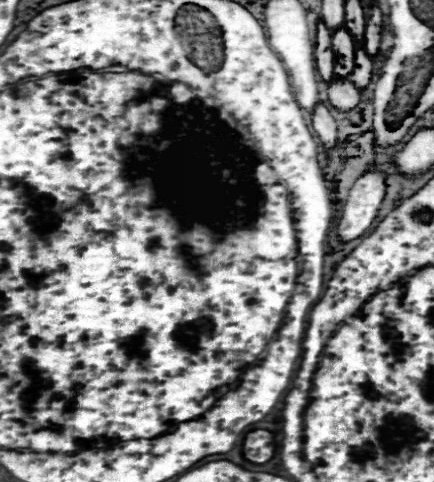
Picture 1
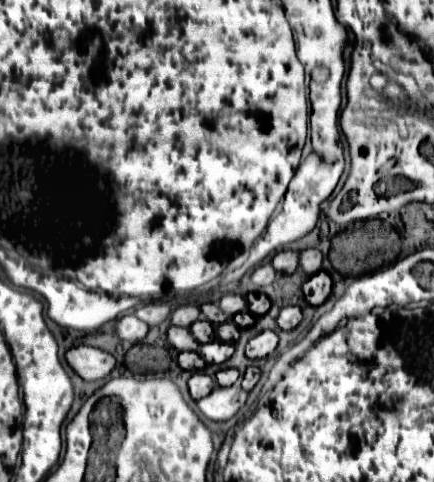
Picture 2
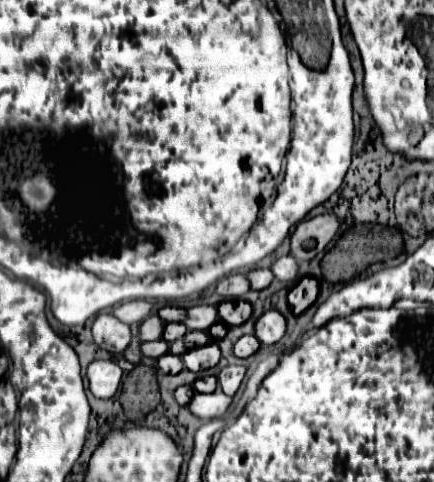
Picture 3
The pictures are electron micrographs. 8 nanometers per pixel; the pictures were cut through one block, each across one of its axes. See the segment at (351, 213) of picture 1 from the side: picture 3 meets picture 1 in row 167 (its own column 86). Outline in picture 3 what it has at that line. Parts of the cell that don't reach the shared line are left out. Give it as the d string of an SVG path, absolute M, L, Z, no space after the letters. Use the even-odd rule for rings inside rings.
M94 360L88 366L86 376L88 376L88 382L90 382L92 394L96 398L108 400L108 398L112 398L118 392L122 370L112 360Z

